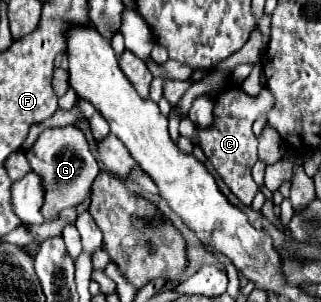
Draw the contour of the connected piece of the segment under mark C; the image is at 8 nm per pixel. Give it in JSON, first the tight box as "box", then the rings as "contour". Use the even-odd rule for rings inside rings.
{"box":[192,86,274,206],"contour":[[[232,86],[216,98],[216,122],[212,130],[198,132],[192,138],[192,142],[198,142],[202,146],[206,158],[214,164],[216,172],[224,178],[230,190],[246,206],[250,206],[254,194],[258,192],[258,186],[252,178],[252,166],[258,160],[258,138],[252,132],[252,124],[258,116],[266,116],[268,110],[272,110],[272,106],[274,106],[274,96],[268,88],[262,88],[258,96],[250,96],[242,88]]]}

